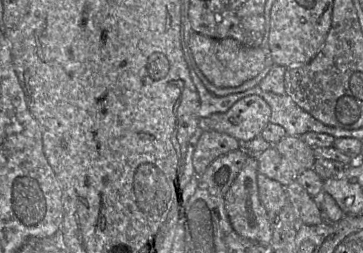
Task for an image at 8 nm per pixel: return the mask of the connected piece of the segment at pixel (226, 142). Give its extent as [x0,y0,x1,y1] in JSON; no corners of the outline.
[193,130,242,176]

